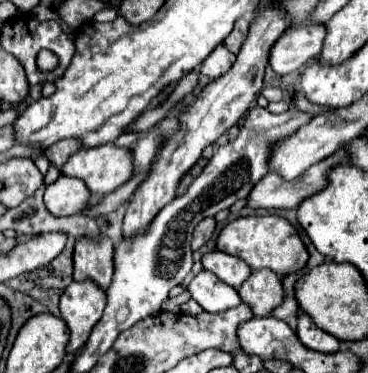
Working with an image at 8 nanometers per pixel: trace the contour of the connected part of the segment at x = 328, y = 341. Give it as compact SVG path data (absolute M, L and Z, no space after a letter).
M299 315L299 325L297 325L297 337L303 341L305 347L311 347L313 351L331 355L341 349L341 341L337 341L333 335L317 329L313 321L307 315Z

